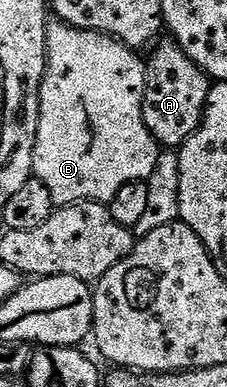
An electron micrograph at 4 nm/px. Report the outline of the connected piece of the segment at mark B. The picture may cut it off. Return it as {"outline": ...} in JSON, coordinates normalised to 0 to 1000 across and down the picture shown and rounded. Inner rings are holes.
{"outline":[[[278,57],[216,59],[203,109],[211,111],[211,168],[176,225],[176,302],[167,305],[159,375],[141,401],[141,452],[154,463],[181,465],[220,491],[233,530],[339,527],[366,517],[414,517],[427,527],[471,527],[502,512],[502,501],[520,501],[520,491],[537,491],[537,481],[612,465],[648,470],[665,450],[678,447],[678,429],[692,426],[714,390],[634,313],[634,245],[652,230],[652,181],[639,147],[604,127],[559,124],[533,103],[507,103],[498,93],[476,93],[463,83],[361,78]]]}

